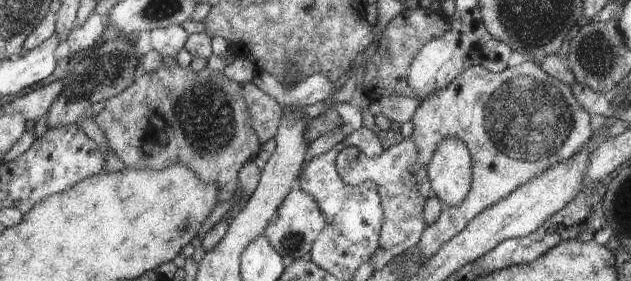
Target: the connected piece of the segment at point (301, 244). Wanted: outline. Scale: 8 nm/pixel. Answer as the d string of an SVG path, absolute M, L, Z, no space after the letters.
M298 187L283 199L274 219L268 223L265 235L280 255L284 256L285 262L293 262L299 257L308 255L313 241L322 235L325 228L324 214L316 198Z

